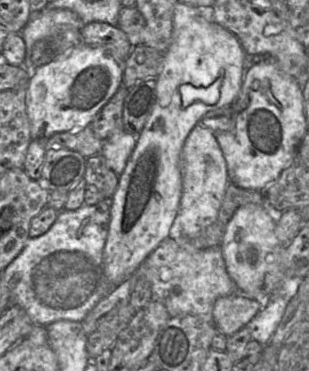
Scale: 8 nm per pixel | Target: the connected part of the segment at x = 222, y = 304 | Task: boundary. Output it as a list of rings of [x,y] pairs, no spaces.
[[[237,292],[216,299],[211,321],[216,329],[229,337],[244,328],[261,308],[257,300]]]

